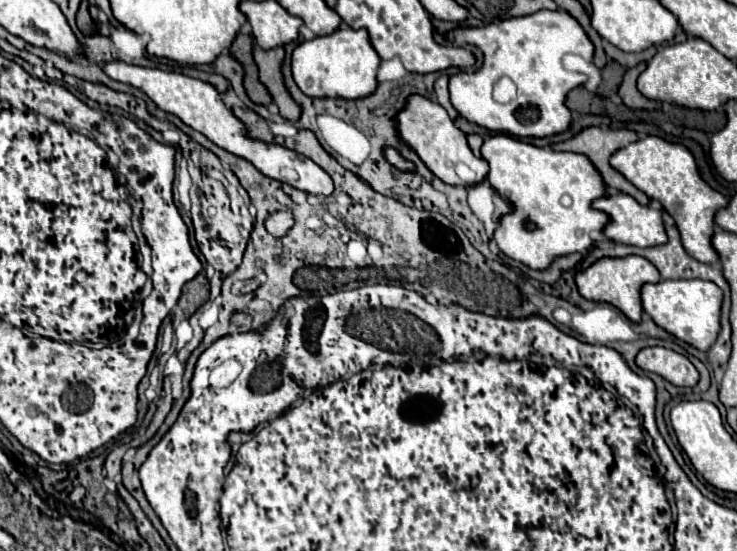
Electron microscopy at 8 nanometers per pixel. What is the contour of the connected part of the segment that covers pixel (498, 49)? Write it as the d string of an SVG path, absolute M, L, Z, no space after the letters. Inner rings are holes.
M542 9L528 17L492 21L484 27L456 27L446 33L446 39L452 43L472 43L484 55L480 71L450 77L450 101L464 119L512 137L548 137L568 129L570 111L564 99L570 89L584 85L588 77L566 71L560 59L564 53L578 53L586 61L592 61L594 55L594 45L570 13ZM502 75L510 77L518 87L518 99L506 105L492 99L492 85Z

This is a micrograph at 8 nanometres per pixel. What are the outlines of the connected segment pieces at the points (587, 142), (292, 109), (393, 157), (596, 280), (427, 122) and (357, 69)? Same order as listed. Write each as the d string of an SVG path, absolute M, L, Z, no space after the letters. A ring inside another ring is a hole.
M588 127L584 131L580 131L578 135L574 135L572 139L564 141L564 143L556 143L552 145L554 151L574 151L574 153L582 153L586 155L592 165L596 165L598 173L604 177L606 187L622 191L626 195L632 195L640 205L648 205L650 199L636 189L632 183L628 183L624 179L624 175L620 175L618 171L614 171L608 163L610 155L630 143L634 143L638 137L634 131L628 129L620 129L620 131L612 131L612 129L600 129L600 127ZM618 135L620 135L620 143L618 143Z
M260 47L254 49L254 61L258 65L258 77L264 83L264 87L268 89L268 93L272 95L272 101L278 105L280 115L288 121L298 121L300 107L292 101L292 97L288 95L284 81L282 81L282 73L280 73L282 59L284 59L282 47L276 47L270 51L264 51Z
M386 149L386 159L388 159L394 167L398 167L398 169L402 169L402 171L412 171L412 169L414 169L414 165L408 163L408 161L404 161L404 159L398 155L398 151L394 151L394 149Z
M628 255L628 257L604 257L592 263L588 269L582 269L576 273L576 287L580 295L588 301L596 303L610 303L618 307L630 321L640 321L642 305L640 305L640 287L644 283L658 283L660 273L658 269L640 255Z
M410 95L402 111L394 117L400 139L418 153L422 163L444 183L448 185L476 185L482 183L488 175L488 163L484 159L476 159L466 143L466 135L452 123L448 113L438 105L430 103L422 95ZM466 177L472 177L472 183L466 183Z
M336 29L330 35L302 41L292 51L292 77L302 93L308 93L308 97L316 99L360 99L374 93L378 65L380 57L370 45L368 33L364 29Z

